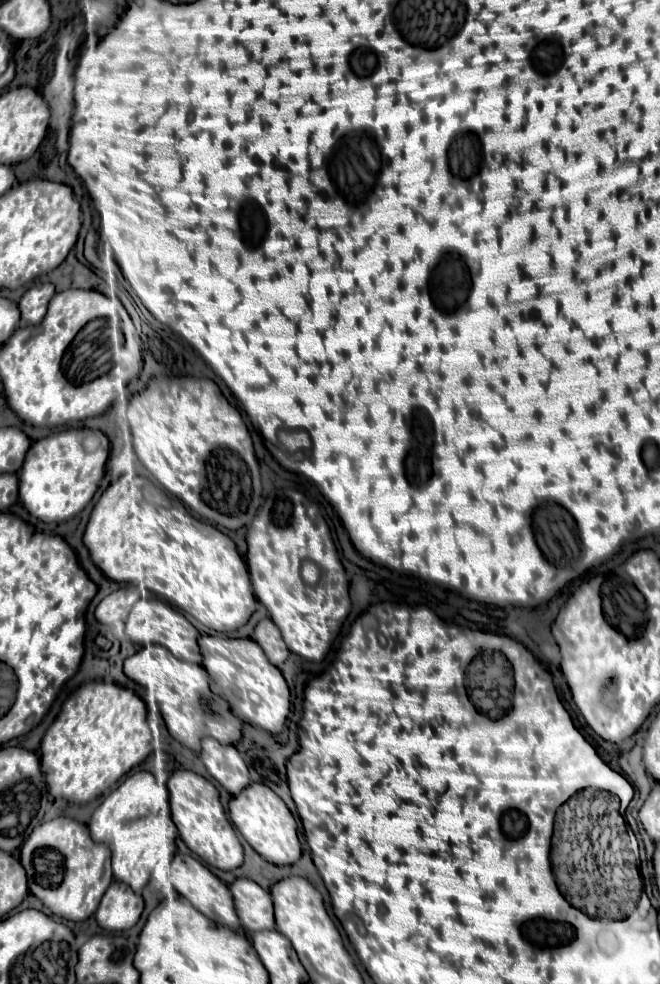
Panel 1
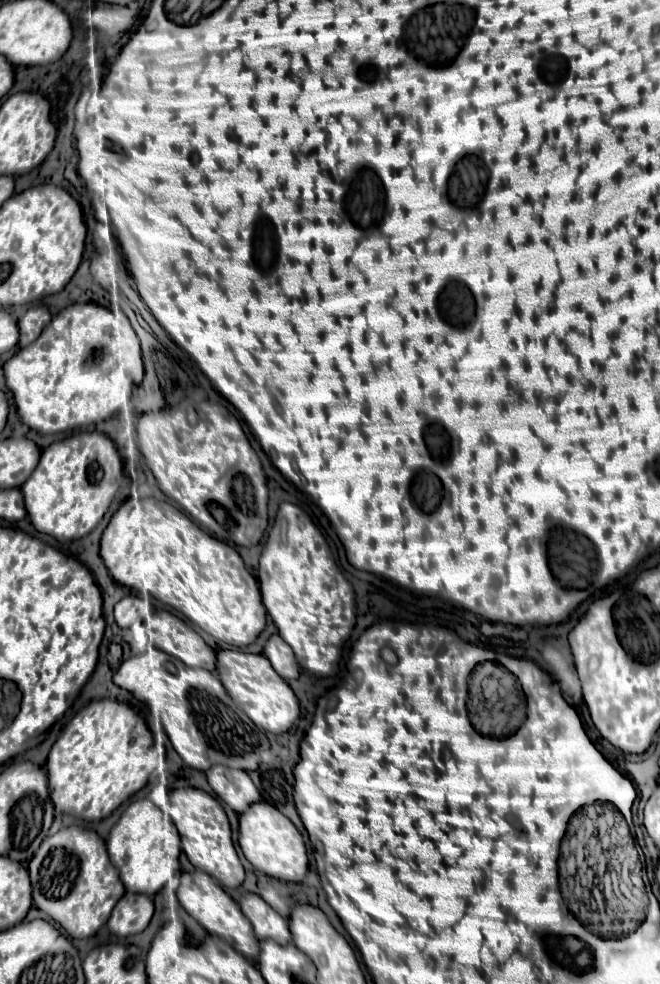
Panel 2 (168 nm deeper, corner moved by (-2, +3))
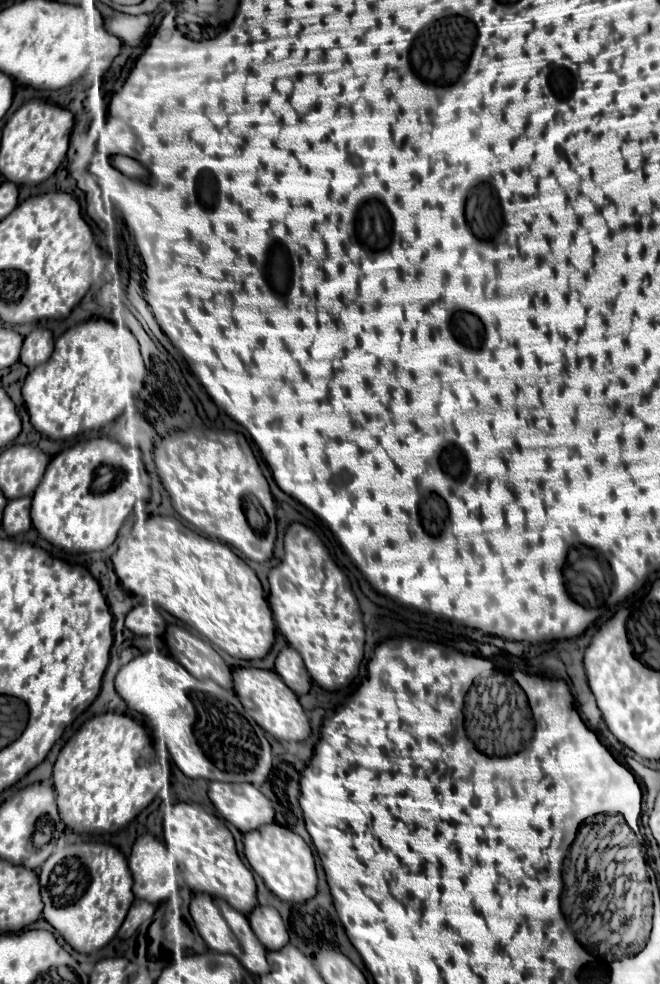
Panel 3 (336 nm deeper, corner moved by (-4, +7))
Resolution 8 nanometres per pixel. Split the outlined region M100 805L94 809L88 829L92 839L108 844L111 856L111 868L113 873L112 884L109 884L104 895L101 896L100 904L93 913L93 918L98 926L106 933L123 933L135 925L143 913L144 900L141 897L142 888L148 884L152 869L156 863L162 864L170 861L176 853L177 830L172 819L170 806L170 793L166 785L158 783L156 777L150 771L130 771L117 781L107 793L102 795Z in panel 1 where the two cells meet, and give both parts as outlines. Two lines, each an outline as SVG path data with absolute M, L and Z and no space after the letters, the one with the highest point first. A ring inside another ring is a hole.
M130 771L123 778L117 781L115 786L111 787L107 793L102 795L100 805L94 809L88 829L92 839L98 842L108 844L111 856L111 868L113 880L124 883L130 887L136 894L141 894L142 888L148 884L152 869L156 863L162 864L164 861L170 861L176 853L177 830L172 819L172 810L170 806L170 793L166 785L158 783L156 777L150 771Z
M112 880L92 917L106 933L123 933L135 925L143 909L141 894L136 894L120 881Z

